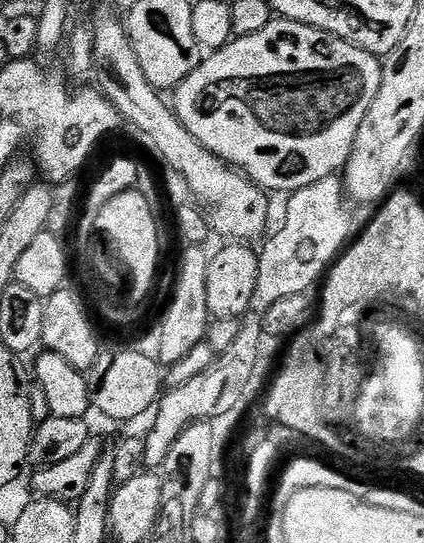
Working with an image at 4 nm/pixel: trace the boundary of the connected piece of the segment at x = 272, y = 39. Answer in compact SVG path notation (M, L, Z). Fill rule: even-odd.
M274 19L267 23L267 27L263 27L263 31L255 31L255 35L238 37L230 41L228 45L224 45L222 49L210 52L202 60L200 67L191 71L191 75L187 75L187 79L183 79L183 83L177 86L175 112L177 118L183 123L183 127L187 127L187 131L191 131L191 135L195 135L195 139L199 139L199 143L203 147L207 147L207 151L228 161L260 189L266 191L274 189L277 193L288 195L311 183L319 183L319 179L327 179L340 174L344 170L353 150L359 123L363 123L363 115L367 115L367 111L371 111L371 103L375 103L375 95L379 95L382 64L382 58L378 54L360 49L358 45L352 45L350 41L344 41L342 37L337 37L333 33L304 25L298 21Z

